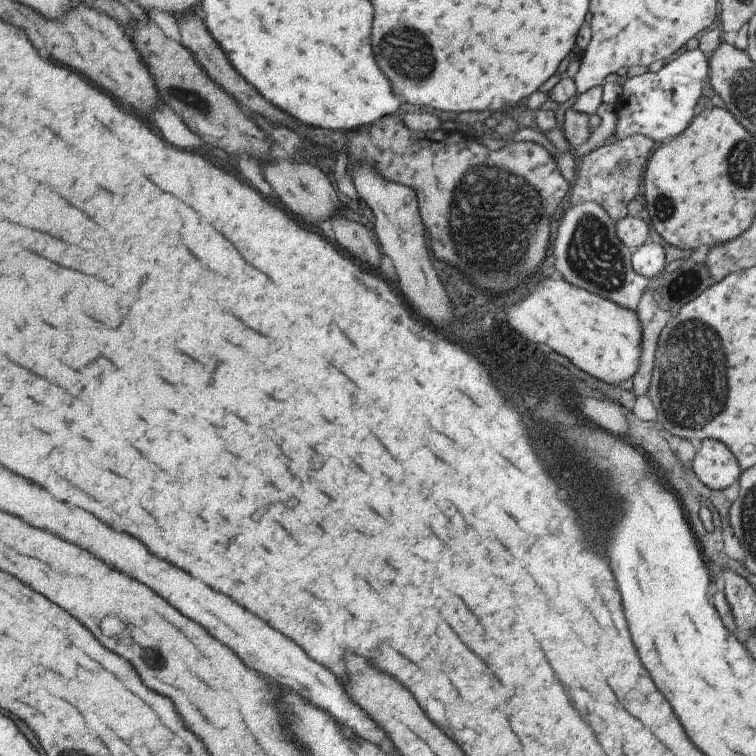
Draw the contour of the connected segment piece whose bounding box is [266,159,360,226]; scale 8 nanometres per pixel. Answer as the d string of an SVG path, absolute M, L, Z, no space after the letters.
M282 159L278 160L278 164L266 166L266 178L276 188L276 192L284 198L284 202L292 208L292 212L296 212L300 218L304 218L312 226L328 222L332 218L332 214L336 214L340 208L346 210L346 216L350 220L356 220L356 218L360 220L356 210L347 206L346 202L342 200L334 182L324 174L324 170L320 170L316 166L301 164L300 161L297 166L294 166L289 159Z

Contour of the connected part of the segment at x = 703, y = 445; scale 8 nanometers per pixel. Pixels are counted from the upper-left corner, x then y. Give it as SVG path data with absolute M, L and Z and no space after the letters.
M704 439L696 442L695 447L691 469L704 486L724 490L740 478L742 470L737 458L722 441Z

